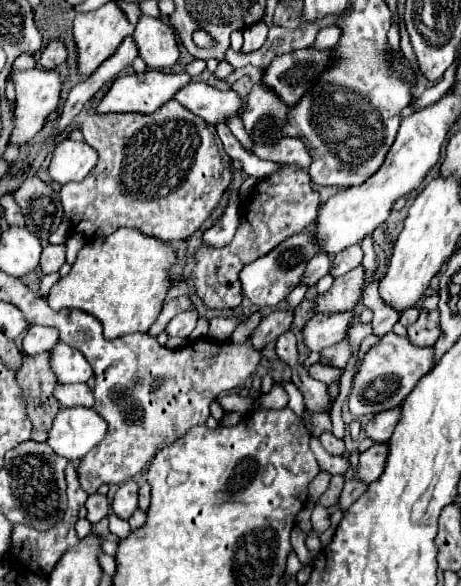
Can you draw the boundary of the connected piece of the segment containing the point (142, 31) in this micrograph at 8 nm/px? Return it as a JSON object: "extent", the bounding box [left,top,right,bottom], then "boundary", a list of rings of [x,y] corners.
{"extent":[134,16,178,68],"boundary":[[[142,16],[134,30],[134,40],[148,68],[168,68],[178,60],[176,34],[158,18]]]}

